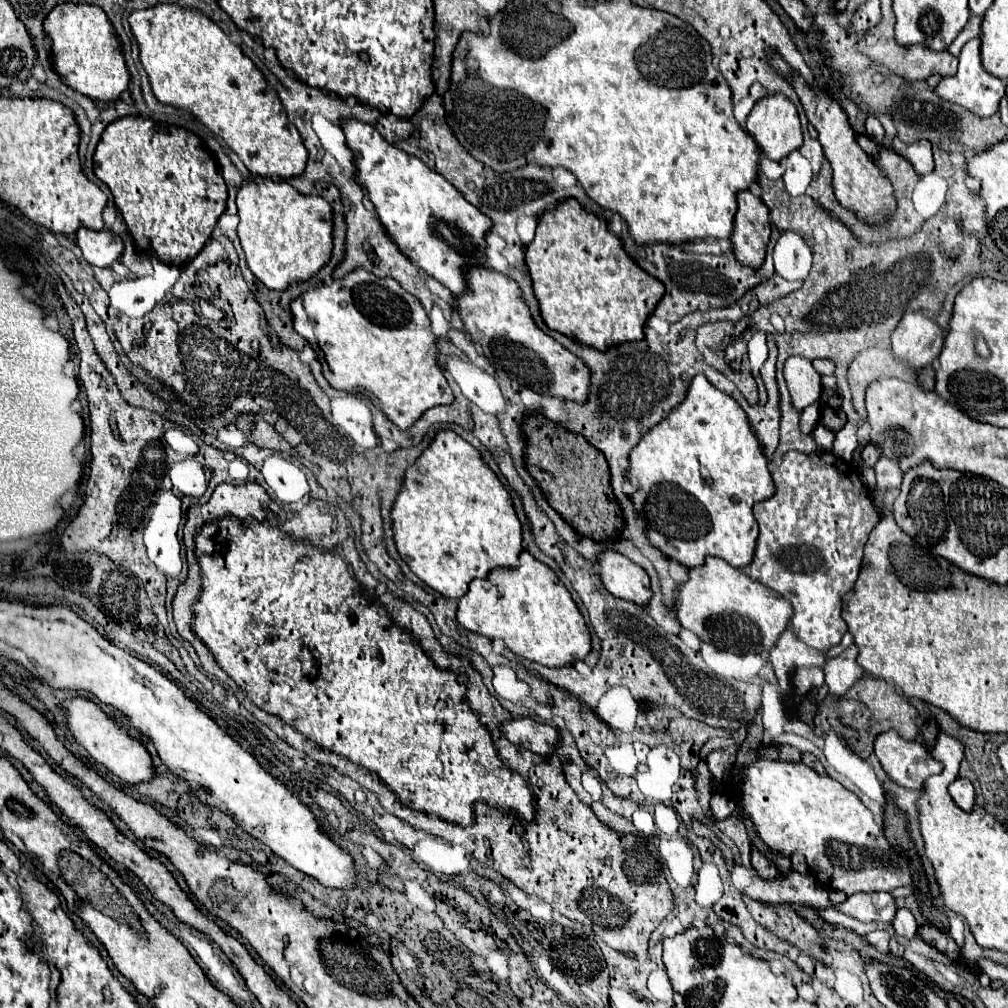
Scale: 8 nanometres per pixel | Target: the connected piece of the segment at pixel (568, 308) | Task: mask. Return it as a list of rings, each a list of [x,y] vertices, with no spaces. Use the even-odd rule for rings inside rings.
[[[574,198],[564,200],[558,208],[546,210],[538,220],[536,238],[526,248],[526,264],[534,282],[534,294],[540,302],[542,318],[548,328],[566,334],[572,340],[596,350],[608,350],[626,342],[644,340],[644,324],[664,296],[664,284],[646,274],[624,250],[620,238],[608,230],[608,224],[596,214],[586,212]]]

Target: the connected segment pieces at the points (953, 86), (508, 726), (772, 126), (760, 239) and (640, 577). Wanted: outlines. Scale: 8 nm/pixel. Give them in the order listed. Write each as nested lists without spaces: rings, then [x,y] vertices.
[[[972,38],[964,44],[960,56],[958,56],[958,72],[954,76],[946,76],[940,80],[940,84],[936,86],[936,94],[940,94],[940,98],[948,100],[948,102],[956,102],[968,110],[972,110],[974,114],[980,116],[992,116],[998,112],[998,104],[1002,100],[1002,96],[1006,94],[1006,84],[1004,80],[988,74],[980,62],[980,38]]]
[[[520,718],[520,720],[510,720],[502,726],[504,736],[516,744],[522,746],[534,754],[550,756],[556,752],[560,744],[560,732],[552,728],[550,724],[536,722],[532,718]]]
[[[780,92],[768,94],[754,104],[754,108],[752,108],[752,112],[748,114],[748,120],[746,120],[746,132],[750,132],[750,136],[756,140],[760,150],[770,160],[782,160],[792,150],[800,148],[800,142],[802,142],[802,130],[800,130],[796,106]]]
[[[750,190],[738,194],[738,212],[730,240],[734,246],[734,256],[742,264],[750,268],[762,266],[770,240],[770,212],[768,206]]]
[[[606,550],[604,554],[600,554],[598,564],[602,582],[612,596],[634,602],[638,606],[646,606],[650,602],[650,578],[644,568],[640,568],[626,556],[616,554],[614,550]]]

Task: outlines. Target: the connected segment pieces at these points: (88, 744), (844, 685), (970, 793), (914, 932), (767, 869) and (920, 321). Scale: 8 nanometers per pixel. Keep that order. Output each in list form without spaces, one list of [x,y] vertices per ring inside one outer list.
[[[74,698],[70,702],[68,726],[70,726],[76,742],[80,742],[96,762],[104,764],[110,772],[114,772],[122,780],[136,784],[136,782],[150,782],[154,778],[156,768],[154,768],[154,762],[152,762],[146,746],[140,740],[136,740],[134,736],[130,736],[128,730],[124,730],[116,722],[114,716],[106,714],[90,698]]]
[[[852,644],[840,656],[828,660],[828,664],[824,666],[824,674],[830,694],[842,696],[864,676],[864,670],[858,666],[856,656],[858,656],[858,648]]]
[[[956,778],[950,786],[948,792],[952,796],[952,800],[966,812],[970,812],[974,808],[974,786],[968,778]]]
[[[906,908],[898,910],[898,916],[894,918],[892,926],[894,926],[894,930],[896,930],[898,936],[904,936],[908,940],[912,940],[912,938],[918,936],[918,922],[916,922],[914,914],[910,910],[906,910]]]
[[[752,848],[752,866],[756,868],[758,876],[764,878],[764,880],[772,880],[778,874],[776,866],[770,864],[770,860],[762,852],[758,852],[756,848]]]
[[[920,310],[906,312],[892,332],[892,352],[912,368],[932,364],[944,346],[942,328]]]

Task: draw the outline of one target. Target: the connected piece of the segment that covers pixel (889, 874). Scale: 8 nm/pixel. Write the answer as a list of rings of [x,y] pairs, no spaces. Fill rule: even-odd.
[[[760,758],[748,766],[746,778],[740,786],[738,810],[752,818],[758,836],[772,850],[780,850],[788,856],[792,852],[802,852],[812,876],[832,890],[844,890],[852,896],[856,892],[892,892],[894,888],[912,884],[908,860],[890,846],[884,836],[884,828],[874,820],[874,814],[860,802],[860,798],[828,774],[816,774],[802,762],[774,762]]]

